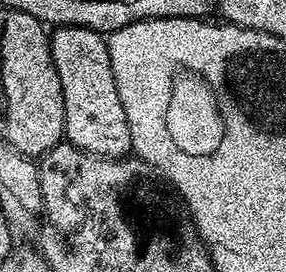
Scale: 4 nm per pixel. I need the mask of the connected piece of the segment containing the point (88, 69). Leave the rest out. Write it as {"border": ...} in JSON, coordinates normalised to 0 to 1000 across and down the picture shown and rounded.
{"border":[[[283,92],[185,103],[175,147],[182,213],[217,305],[224,496],[234,529],[346,577],[444,581],[462,563],[455,452],[441,452],[441,408],[427,408],[427,364],[413,364],[374,147],[332,107]]]}

